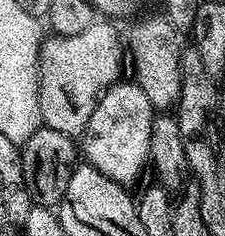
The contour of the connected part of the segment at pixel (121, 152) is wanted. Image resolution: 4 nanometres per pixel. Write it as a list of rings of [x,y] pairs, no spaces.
[[[137,82],[122,83],[111,84],[99,96],[98,105],[92,110],[92,118],[86,127],[88,135],[85,137],[84,156],[93,168],[100,170],[100,174],[108,174],[108,178],[118,184],[130,186],[150,159],[152,122],[156,109],[148,102],[148,94],[140,90]]]

